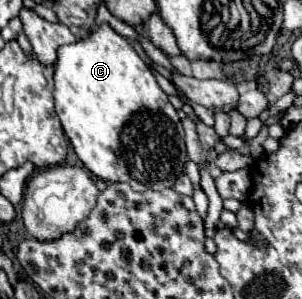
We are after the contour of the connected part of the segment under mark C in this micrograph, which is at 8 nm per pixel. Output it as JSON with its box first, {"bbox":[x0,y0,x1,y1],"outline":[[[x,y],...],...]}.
{"bbox":[54,25,186,191],"outline":[[[108,25],[92,31],[88,39],[58,49],[54,71],[54,103],[64,133],[68,135],[78,159],[100,179],[128,183],[134,191],[162,191],[172,187],[182,175],[186,163],[184,129],[176,109],[156,83],[150,67],[132,49],[130,41],[120,37]]]}

